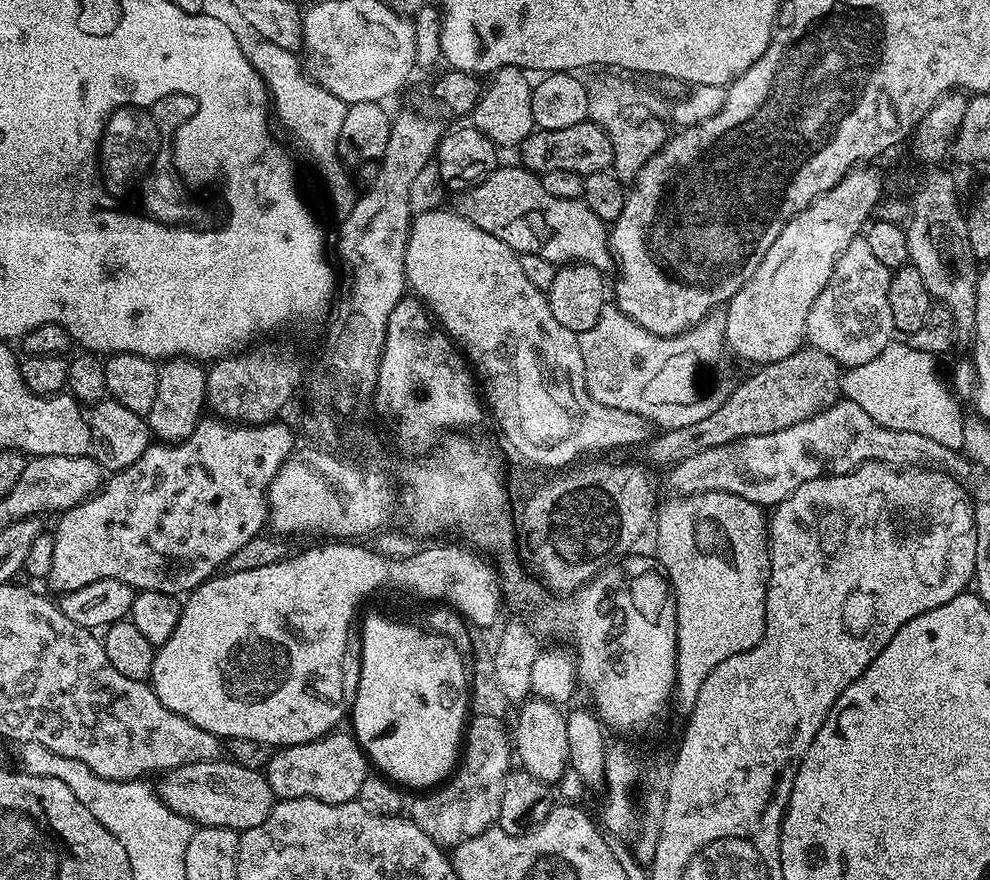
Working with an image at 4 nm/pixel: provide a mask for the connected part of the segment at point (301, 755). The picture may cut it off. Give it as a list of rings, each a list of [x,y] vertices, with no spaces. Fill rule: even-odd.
[[[333,730],[318,740],[281,747],[270,758],[266,775],[276,800],[314,798],[327,804],[356,800],[370,774],[370,761],[351,731]]]

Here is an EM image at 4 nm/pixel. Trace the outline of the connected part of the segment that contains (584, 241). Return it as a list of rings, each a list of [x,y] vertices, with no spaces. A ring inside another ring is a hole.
[[[497,166],[476,188],[467,189],[460,200],[459,215],[478,225],[486,234],[494,234],[518,254],[542,254],[551,264],[577,263],[597,270],[611,269],[614,264],[610,228],[587,208],[583,199],[554,198],[543,179],[523,166]]]

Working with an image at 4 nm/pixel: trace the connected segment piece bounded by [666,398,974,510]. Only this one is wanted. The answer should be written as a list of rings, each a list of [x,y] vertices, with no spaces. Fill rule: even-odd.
[[[841,398],[818,414],[806,418],[802,422],[794,422],[794,426],[786,426],[786,430],[775,430],[774,433],[756,437],[744,437],[714,449],[702,450],[693,457],[672,465],[667,469],[669,493],[677,497],[695,496],[698,492],[729,492],[735,496],[746,498],[748,504],[755,504],[764,510],[771,510],[780,504],[798,486],[810,482],[819,476],[841,476],[852,472],[860,464],[891,464],[898,469],[913,466],[927,466],[948,473],[961,482],[967,482],[974,473],[974,465],[967,456],[955,448],[942,446],[942,442],[934,442],[934,438],[926,438],[926,434],[914,434],[910,430],[890,430],[887,424],[874,422],[862,406],[858,406],[847,398]]]

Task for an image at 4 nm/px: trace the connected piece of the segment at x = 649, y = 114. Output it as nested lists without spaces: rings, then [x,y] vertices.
[[[604,74],[587,81],[588,85],[588,120],[600,125],[601,130],[610,138],[610,146],[614,150],[611,171],[621,181],[635,181],[636,176],[646,162],[670,139],[670,132],[664,129],[663,120],[666,112],[660,109],[661,97],[655,91],[647,92],[639,88],[627,75]]]

